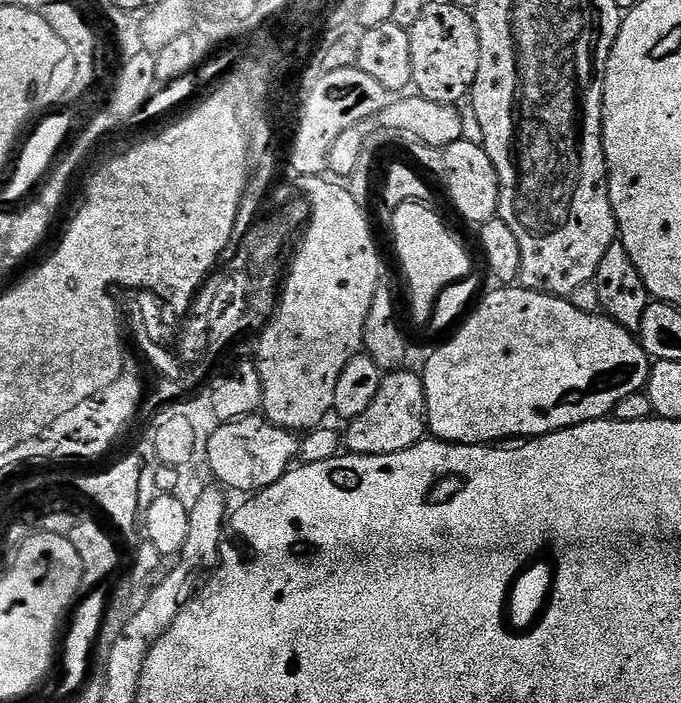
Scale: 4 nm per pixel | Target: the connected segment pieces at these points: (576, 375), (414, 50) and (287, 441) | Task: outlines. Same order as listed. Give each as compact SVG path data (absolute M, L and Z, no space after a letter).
M500 286L497 292L492 292L481 299L476 312L458 330L458 334L451 340L443 341L440 348L422 367L424 377L424 389L426 390L426 406L428 407L428 432L435 439L445 440L447 444L487 444L495 445L504 442L507 436L520 436L516 438L531 438L533 436L545 436L551 432L557 432L563 428L573 428L579 424L585 424L591 420L603 420L615 413L618 402L635 392L647 389L648 375L652 369L653 361L646 354L639 339L629 329L623 328L618 322L603 314L583 312L578 310L563 296L548 296L544 292L535 292L529 288L519 286Z
M446 2L425 3L408 37L415 91L430 102L459 105L471 93L474 78L478 74L480 43L473 13L467 8L450 6Z
M260 414L221 422L210 438L208 452L210 470L215 479L225 489L233 488L243 494L255 494L263 488L274 486L274 482L278 482L278 478L285 476L293 467L299 455L300 440L297 433L287 432Z

